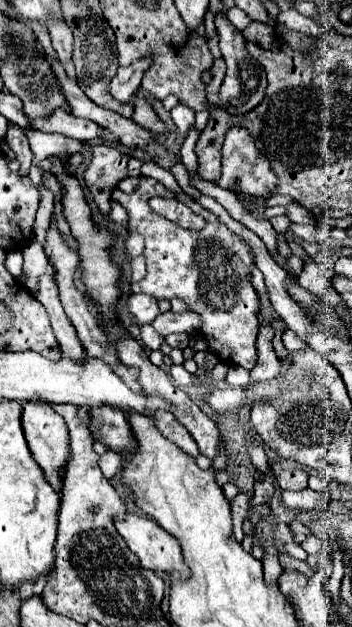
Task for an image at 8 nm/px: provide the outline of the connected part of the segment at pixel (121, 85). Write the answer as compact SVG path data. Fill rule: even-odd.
M151 56L141 58L141 60L133 62L127 68L119 68L117 76L115 76L115 82L111 82L111 94L115 96L115 100L119 100L119 102L131 102L133 96L135 96L135 92L141 86L143 72L149 66L151 66Z

